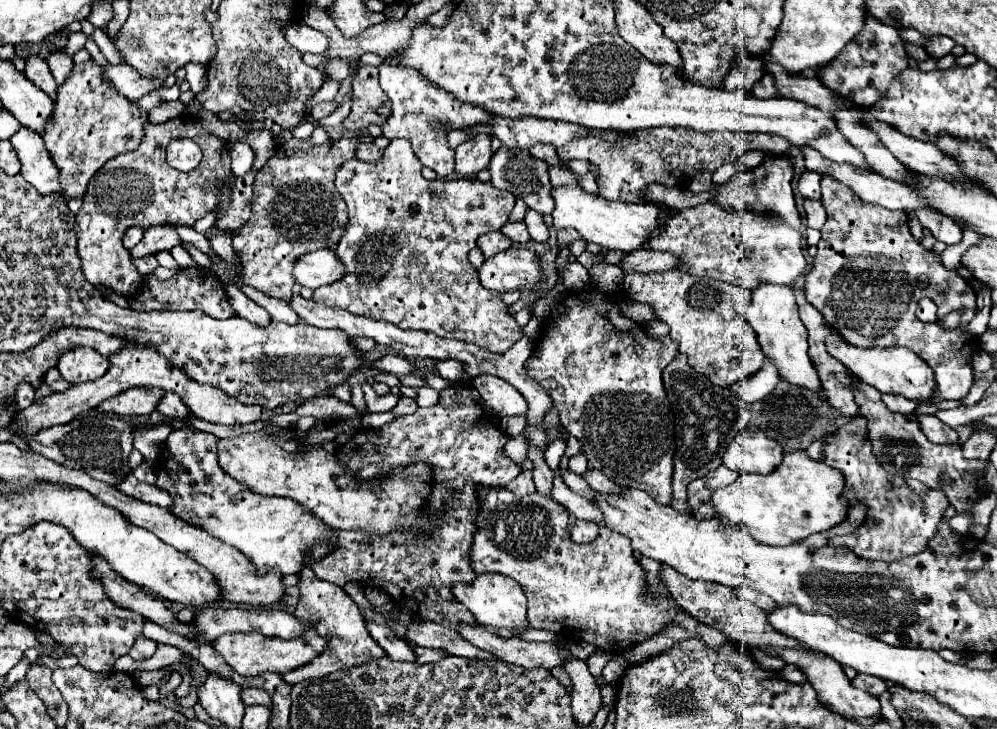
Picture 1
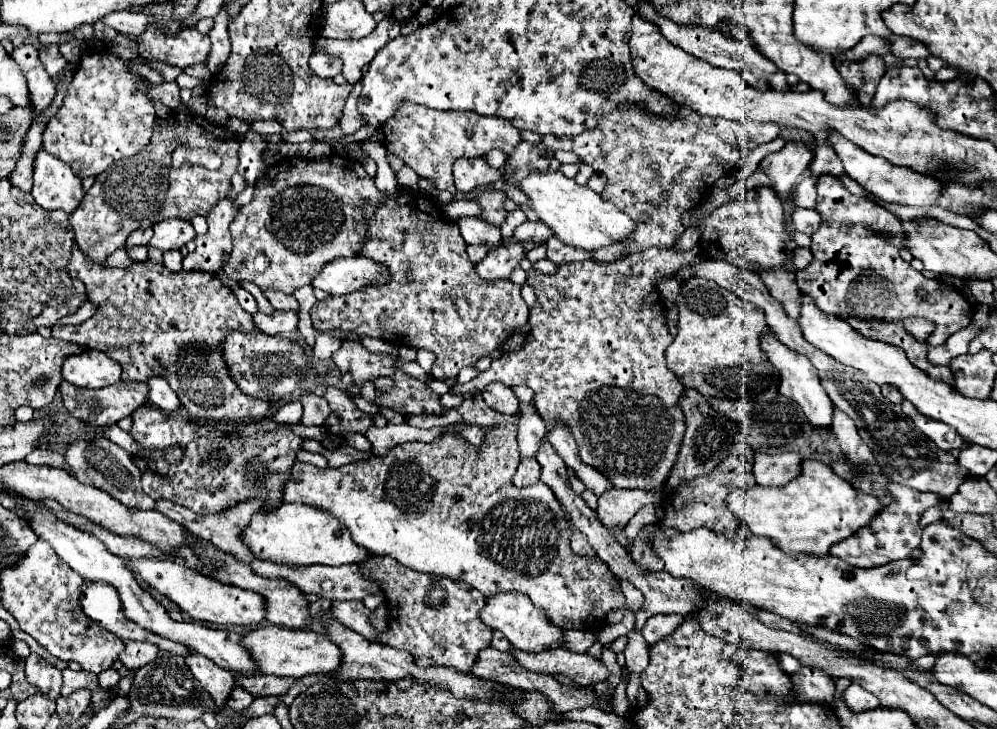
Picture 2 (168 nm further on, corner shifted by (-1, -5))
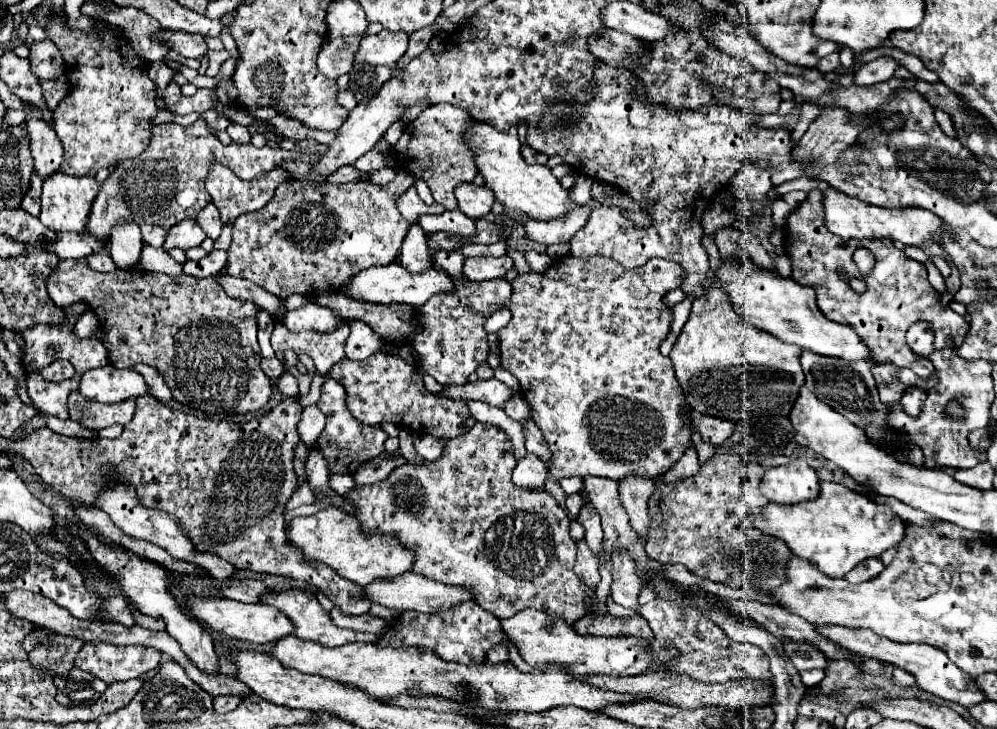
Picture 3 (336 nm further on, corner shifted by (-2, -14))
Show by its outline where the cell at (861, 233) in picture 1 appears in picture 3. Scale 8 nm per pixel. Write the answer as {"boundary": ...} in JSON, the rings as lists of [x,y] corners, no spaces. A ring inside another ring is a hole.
{"boundary":[[[811,190],[807,200],[801,202],[791,212],[791,216],[787,218],[787,224],[785,224],[785,248],[787,248],[787,252],[789,252],[791,260],[793,260],[793,278],[795,278],[795,282],[811,286],[817,292],[817,306],[823,312],[823,316],[833,320],[833,322],[841,322],[841,324],[847,322],[847,326],[851,326],[861,336],[861,340],[871,348],[873,358],[877,362],[881,362],[881,364],[891,362],[891,364],[895,364],[899,368],[913,370],[921,378],[927,376],[925,358],[921,358],[915,352],[911,352],[911,348],[905,342],[907,328],[911,324],[919,322],[919,320],[925,320],[925,322],[929,322],[935,328],[935,348],[957,348],[963,342],[963,338],[967,336],[967,332],[969,332],[969,324],[965,322],[965,318],[961,314],[953,312],[949,306],[941,306],[939,304],[937,290],[927,282],[927,268],[925,268],[925,264],[909,260],[905,256],[905,252],[895,248],[893,242],[889,242],[889,240],[865,240],[865,242],[849,240],[849,242],[843,242],[833,232],[829,232],[829,228],[825,226],[823,192],[821,190]],[[859,246],[869,248],[873,252],[873,256],[875,256],[875,268],[871,270],[869,276],[863,278],[865,284],[867,284],[867,292],[865,294],[855,294],[851,290],[849,282],[839,276],[839,270],[843,270],[851,278],[861,278],[861,274],[859,274],[859,270],[857,270],[857,266],[853,262],[853,252]]]}

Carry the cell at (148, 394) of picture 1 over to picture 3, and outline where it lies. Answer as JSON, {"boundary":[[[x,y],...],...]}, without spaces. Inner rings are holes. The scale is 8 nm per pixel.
{"boundary":[[[71,392],[69,396],[69,418],[85,428],[101,430],[111,424],[125,426],[131,422],[133,414],[135,414],[133,398],[117,404],[101,404],[101,402],[89,402],[79,392]]]}

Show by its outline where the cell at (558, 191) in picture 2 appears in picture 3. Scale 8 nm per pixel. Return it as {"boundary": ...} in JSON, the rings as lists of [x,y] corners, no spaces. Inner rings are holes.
{"boundary":[[[473,120],[471,132],[473,136],[467,136],[467,142],[477,154],[477,168],[485,178],[485,186],[489,186],[495,192],[495,198],[513,210],[523,210],[531,220],[537,222],[551,222],[555,218],[565,218],[569,212],[581,208],[577,202],[571,200],[569,190],[561,186],[561,182],[551,174],[547,166],[531,166],[521,156],[521,144],[517,140],[517,130],[507,130],[505,134],[493,130],[491,126],[485,126],[477,120]]]}

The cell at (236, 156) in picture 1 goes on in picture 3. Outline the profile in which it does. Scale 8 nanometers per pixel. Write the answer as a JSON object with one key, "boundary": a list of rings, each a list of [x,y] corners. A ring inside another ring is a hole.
{"boundary":[[[211,162],[211,164],[209,164],[209,174],[207,174],[207,180],[205,180],[205,188],[207,188],[207,192],[211,194],[213,204],[219,208],[223,222],[231,222],[231,220],[235,220],[237,216],[241,216],[241,214],[245,214],[245,212],[261,210],[261,208],[273,198],[275,188],[277,188],[283,180],[287,180],[287,178],[289,178],[289,174],[287,174],[285,170],[273,170],[273,172],[265,174],[265,178],[253,178],[253,180],[245,182],[245,180],[237,178],[235,174],[231,174],[231,170],[225,168],[223,164]]]}

